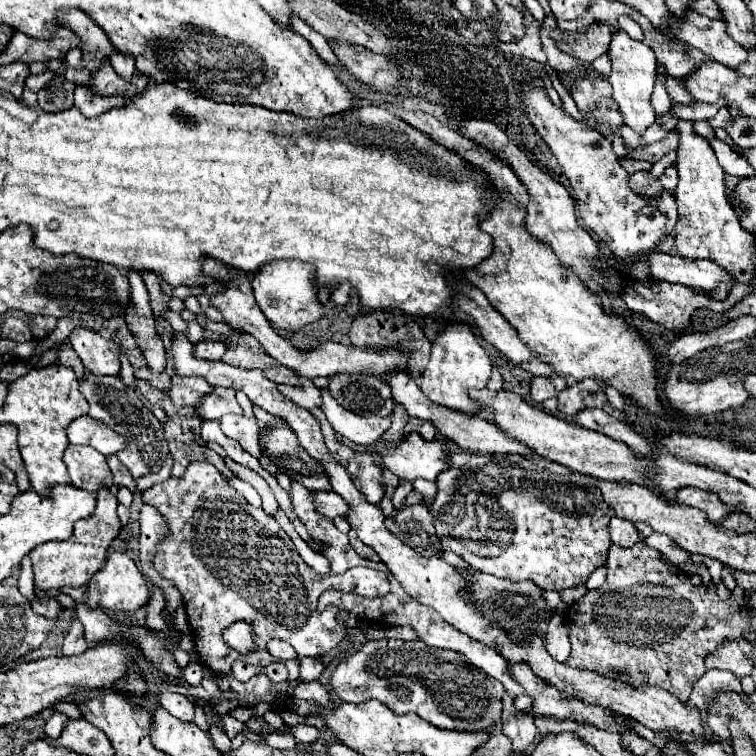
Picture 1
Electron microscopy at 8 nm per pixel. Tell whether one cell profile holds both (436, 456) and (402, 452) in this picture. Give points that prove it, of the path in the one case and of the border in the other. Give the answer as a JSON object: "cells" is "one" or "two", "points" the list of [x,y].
{"cells":"one","points":[[425,462]]}

